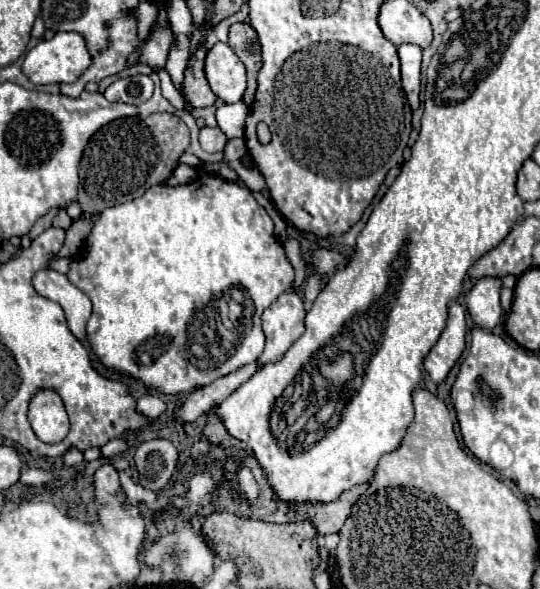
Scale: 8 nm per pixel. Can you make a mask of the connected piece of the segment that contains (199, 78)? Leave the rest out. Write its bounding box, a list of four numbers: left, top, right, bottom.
[184,48,216,108]

